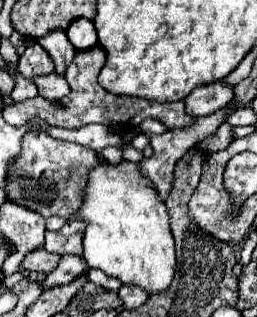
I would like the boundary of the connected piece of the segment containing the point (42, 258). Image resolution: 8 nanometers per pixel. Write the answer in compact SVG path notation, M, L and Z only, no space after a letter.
M34 250L30 252L24 262L22 262L22 268L28 270L28 272L42 272L42 274L50 274L60 262L60 256L56 254L50 254L46 250Z

